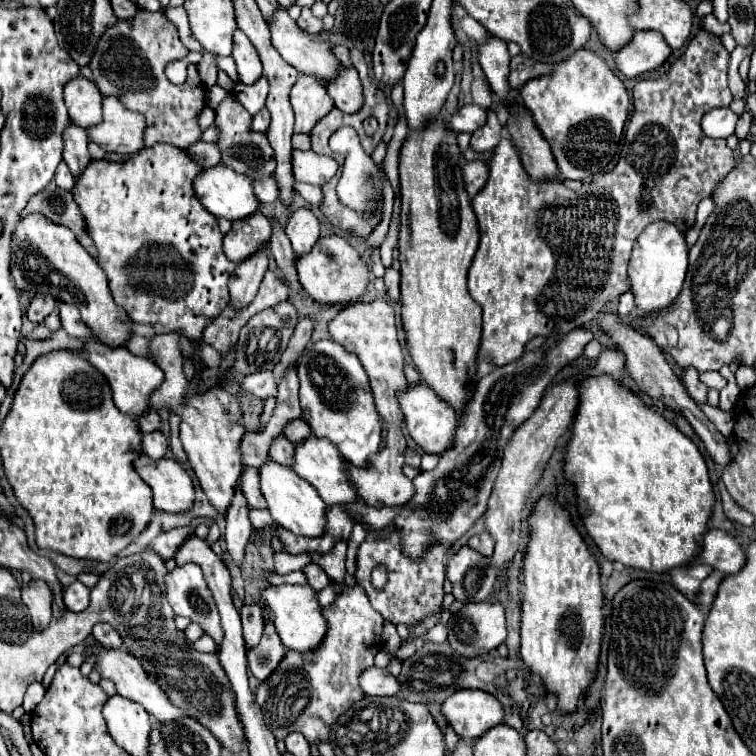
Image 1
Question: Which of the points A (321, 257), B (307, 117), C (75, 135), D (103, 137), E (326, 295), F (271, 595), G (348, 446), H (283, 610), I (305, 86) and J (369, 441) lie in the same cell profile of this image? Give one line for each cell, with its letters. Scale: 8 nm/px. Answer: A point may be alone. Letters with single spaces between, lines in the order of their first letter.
A E
B I
C
D
F H
G J

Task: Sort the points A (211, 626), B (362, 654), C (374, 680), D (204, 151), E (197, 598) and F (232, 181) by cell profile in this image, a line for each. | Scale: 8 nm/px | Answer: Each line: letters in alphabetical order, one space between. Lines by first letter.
A E
B
C
D
F

